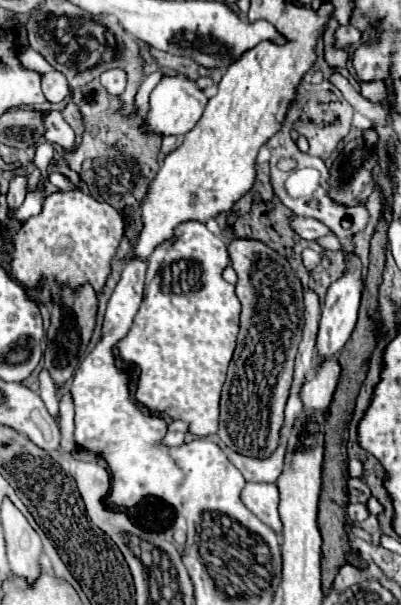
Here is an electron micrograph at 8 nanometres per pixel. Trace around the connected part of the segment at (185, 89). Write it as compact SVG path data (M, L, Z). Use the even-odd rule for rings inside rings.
M186 75L164 77L156 85L156 89L150 93L150 109L144 113L144 133L148 133L148 135L154 133L158 137L164 137L164 135L184 135L200 119L206 103L208 103L208 97Z

